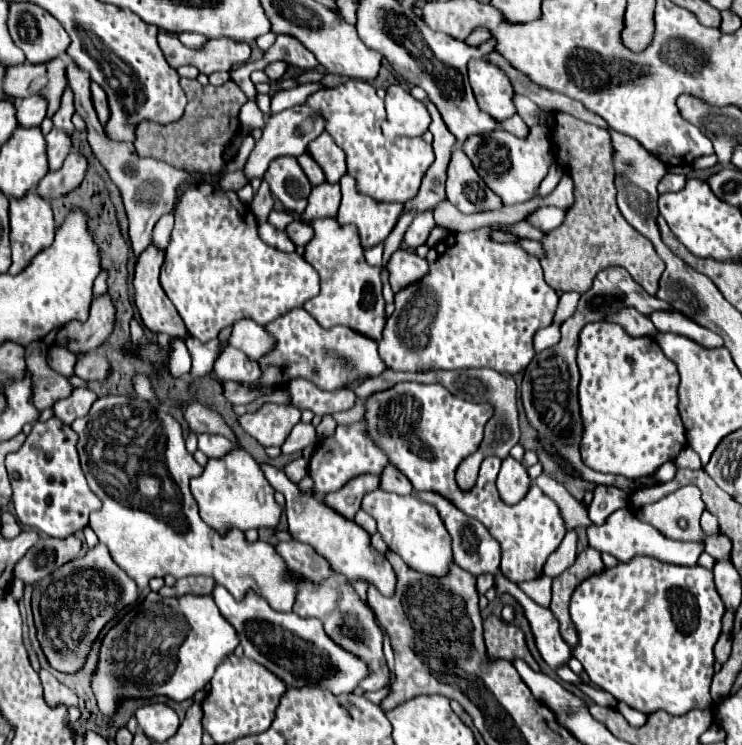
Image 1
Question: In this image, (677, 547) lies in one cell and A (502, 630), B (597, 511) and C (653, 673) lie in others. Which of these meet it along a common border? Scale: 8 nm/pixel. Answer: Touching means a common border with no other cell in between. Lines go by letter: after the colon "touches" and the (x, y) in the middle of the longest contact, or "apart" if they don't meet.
A: apart
B: touches (608, 515)
C: touches (657, 559)

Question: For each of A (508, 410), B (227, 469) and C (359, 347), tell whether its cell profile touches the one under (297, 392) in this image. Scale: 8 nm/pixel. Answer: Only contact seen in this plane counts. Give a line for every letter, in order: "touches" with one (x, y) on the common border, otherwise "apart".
A: touches (351, 406)
B: apart
C: touches (314, 382)

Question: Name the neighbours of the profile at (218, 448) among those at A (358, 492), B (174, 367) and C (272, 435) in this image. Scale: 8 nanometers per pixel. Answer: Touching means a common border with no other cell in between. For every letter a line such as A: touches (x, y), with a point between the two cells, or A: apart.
A: apart
B: apart
C: apart

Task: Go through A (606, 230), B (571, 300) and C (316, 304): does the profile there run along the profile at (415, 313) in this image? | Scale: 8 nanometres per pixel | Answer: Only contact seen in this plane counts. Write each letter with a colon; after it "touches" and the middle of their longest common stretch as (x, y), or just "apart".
A: touches (544, 277)
B: touches (556, 309)
C: touches (383, 330)

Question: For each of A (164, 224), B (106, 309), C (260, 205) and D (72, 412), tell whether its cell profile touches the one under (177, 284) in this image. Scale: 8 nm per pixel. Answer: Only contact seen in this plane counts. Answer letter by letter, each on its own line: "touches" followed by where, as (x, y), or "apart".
A: touches (171, 230)
B: apart
C: touches (254, 214)
D: apart

